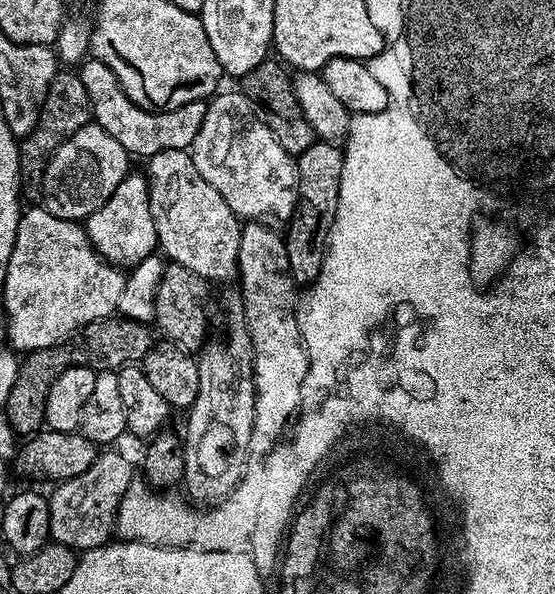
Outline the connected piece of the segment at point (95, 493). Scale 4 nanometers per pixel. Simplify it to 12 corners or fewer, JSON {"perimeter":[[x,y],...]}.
{"perimeter":[[105,449],[58,482],[49,533],[77,553],[103,547],[133,467]]}

